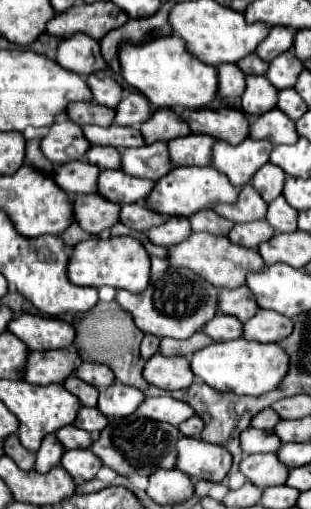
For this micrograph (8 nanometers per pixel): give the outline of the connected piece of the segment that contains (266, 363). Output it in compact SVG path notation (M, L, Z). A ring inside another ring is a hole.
M244 337L226 343L212 343L190 357L192 373L206 385L218 391L232 391L236 395L260 395L278 387L288 369L288 357L276 343L246 341Z

